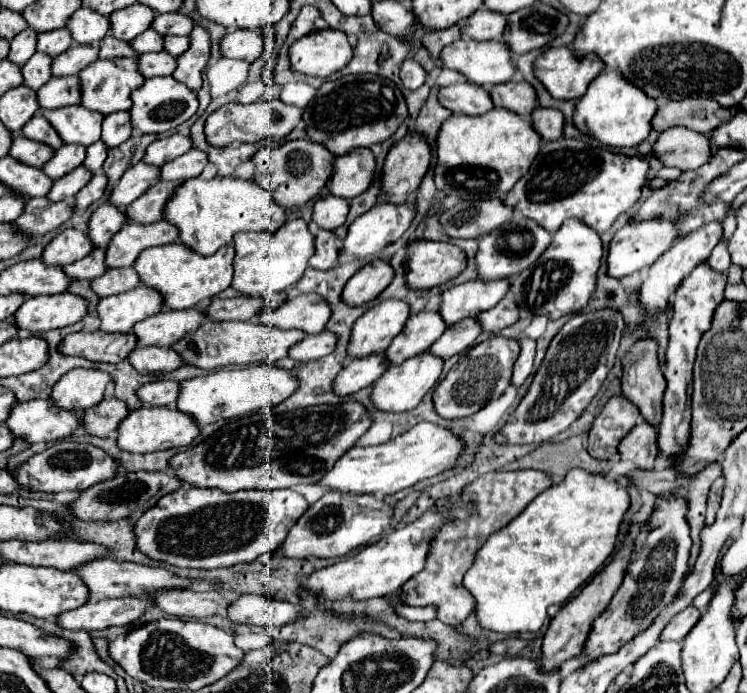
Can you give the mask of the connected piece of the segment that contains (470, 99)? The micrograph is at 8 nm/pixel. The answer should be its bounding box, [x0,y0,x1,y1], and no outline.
[438,83,494,115]

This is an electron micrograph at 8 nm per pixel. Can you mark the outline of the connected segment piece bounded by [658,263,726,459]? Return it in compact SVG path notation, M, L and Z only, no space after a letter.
M700 263L678 287L674 295L674 309L670 319L670 339L666 349L666 391L664 391L664 415L658 427L658 445L664 457L674 459L684 453L690 435L690 395L692 395L692 365L696 359L696 347L712 323L716 307L722 303L726 287L726 275L712 271L706 263Z

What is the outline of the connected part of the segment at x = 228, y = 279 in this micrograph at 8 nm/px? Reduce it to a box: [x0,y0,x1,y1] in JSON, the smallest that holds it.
[136,243,234,311]

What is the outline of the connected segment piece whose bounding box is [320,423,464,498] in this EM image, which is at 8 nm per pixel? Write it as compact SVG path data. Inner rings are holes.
M418 423L410 431L398 435L396 439L390 439L388 443L348 449L348 453L344 453L336 461L336 465L324 475L320 485L342 493L352 493L352 495L366 493L366 495L384 498L406 487L412 487L422 479L434 477L450 469L462 449L464 449L464 443L448 429L434 423Z

